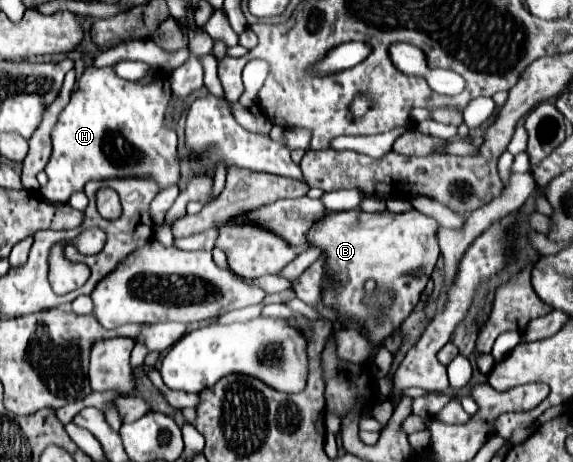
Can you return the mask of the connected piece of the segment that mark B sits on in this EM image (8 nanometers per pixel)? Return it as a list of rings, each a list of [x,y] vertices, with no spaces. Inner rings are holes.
[[[359,208],[327,214],[327,220],[321,220],[315,228],[311,228],[311,246],[319,246],[323,250],[325,272],[331,280],[335,280],[335,286],[329,284],[329,292],[323,302],[337,310],[341,318],[363,324],[369,330],[369,340],[375,346],[381,346],[381,342],[411,314],[431,278],[441,254],[437,230],[437,220],[415,208],[403,214],[387,210],[367,214]],[[369,278],[377,283],[377,291],[393,292],[391,304],[380,312],[365,302],[367,294],[363,290],[363,282]]]

